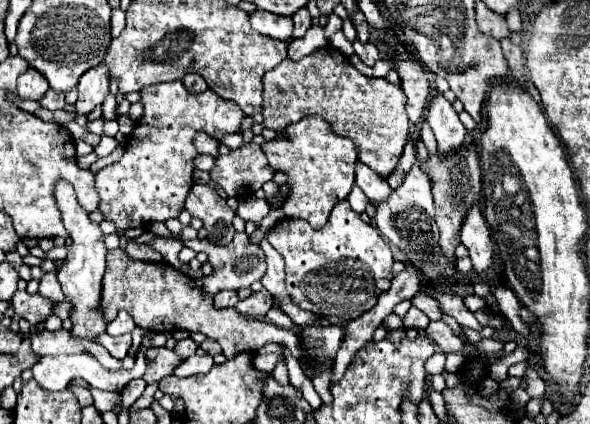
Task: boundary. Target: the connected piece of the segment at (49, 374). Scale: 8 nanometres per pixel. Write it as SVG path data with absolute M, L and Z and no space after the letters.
M146 331L144 337L142 338L141 350L138 353L138 361L136 361L136 367L130 369L130 371L108 371L104 369L92 355L44 355L36 361L36 365L32 367L32 373L34 373L34 379L38 385L42 385L44 389L48 391L62 391L70 385L72 379L84 379L90 387L96 387L96 389L104 389L104 391L116 391L120 393L132 379L136 377L142 377L144 371L146 371L146 359L144 353L152 348L152 338L155 333L151 331Z

